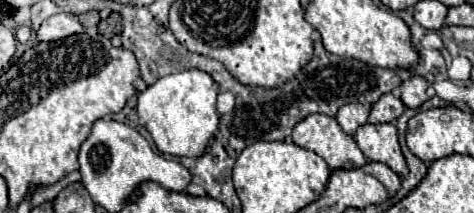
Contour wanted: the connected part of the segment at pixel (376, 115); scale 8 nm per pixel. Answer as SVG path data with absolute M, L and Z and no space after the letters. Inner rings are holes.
M385 93L385 97L379 97L377 103L373 103L369 113L369 123L393 123L401 113L405 111L405 105L399 97L393 93Z

